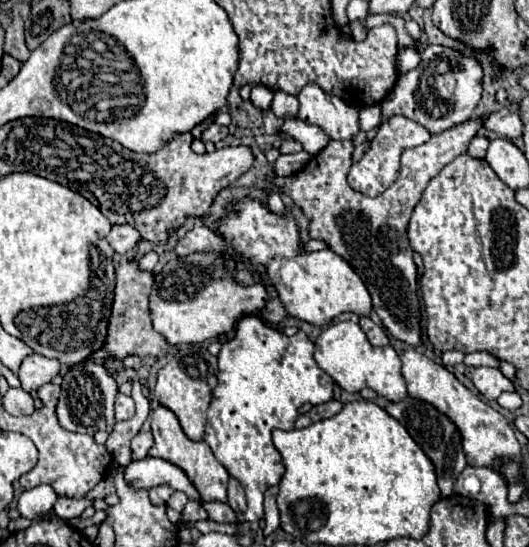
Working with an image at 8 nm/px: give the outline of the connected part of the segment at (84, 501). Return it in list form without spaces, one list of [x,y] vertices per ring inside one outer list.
[[[59,498],[53,506],[55,514],[63,520],[69,520],[69,518],[75,518],[75,516],[81,516],[81,512],[91,506],[91,500],[89,498],[79,498],[79,500],[73,500],[73,498]]]

